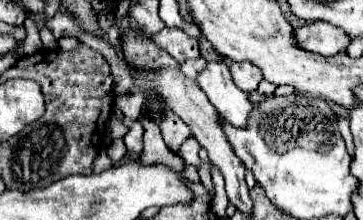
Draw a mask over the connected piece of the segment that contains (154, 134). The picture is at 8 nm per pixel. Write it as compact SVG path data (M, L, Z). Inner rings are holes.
M145 113L145 117L141 119L145 135L143 135L143 153L141 153L141 163L149 165L149 163L163 163L169 165L171 169L175 169L177 173L183 175L183 159L179 155L175 155L173 151L169 151L169 147L165 145L161 131L157 127L157 123L153 123L153 119L149 119L149 115Z

